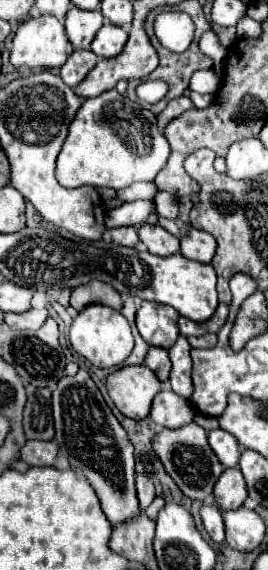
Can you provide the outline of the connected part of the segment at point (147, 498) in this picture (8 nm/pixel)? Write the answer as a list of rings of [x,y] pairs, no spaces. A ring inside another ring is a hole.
[[[136,475],[136,491],[138,491],[138,501],[142,511],[154,501],[156,493],[154,493],[154,485],[150,483],[150,479],[146,479],[144,475]]]

